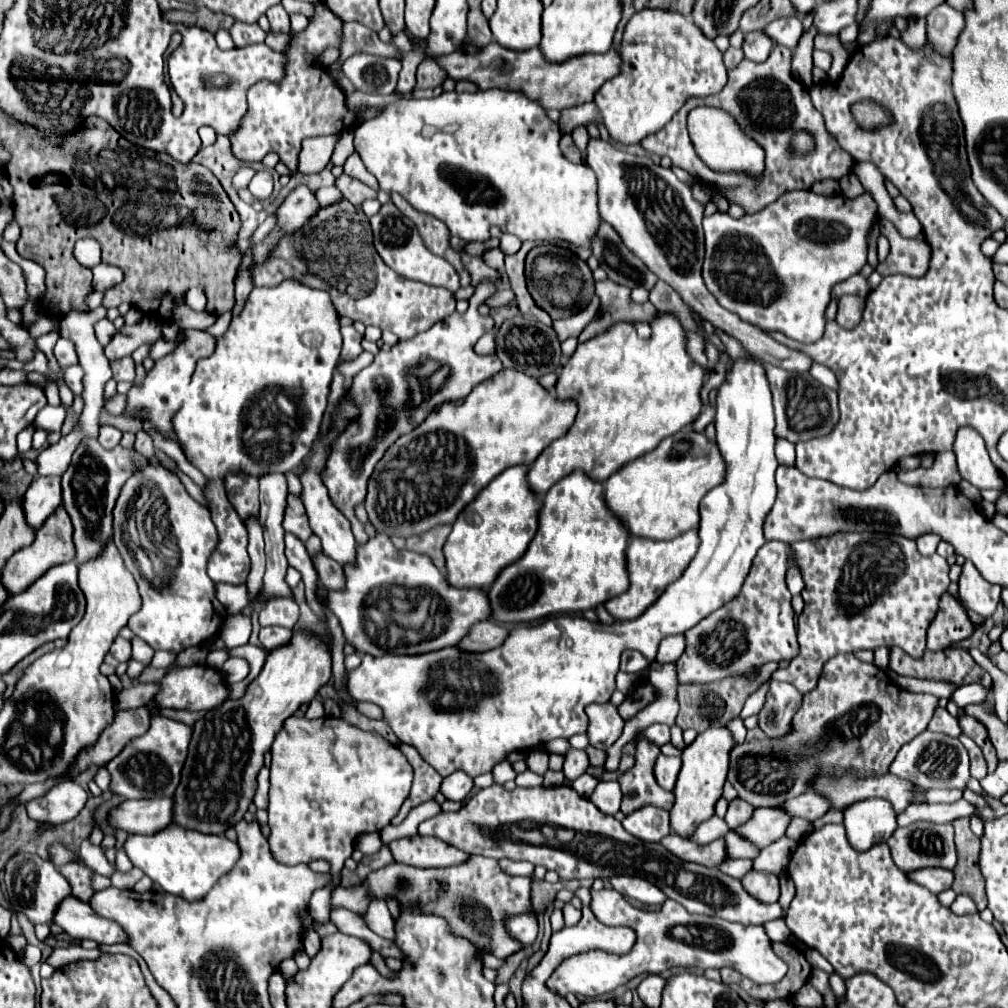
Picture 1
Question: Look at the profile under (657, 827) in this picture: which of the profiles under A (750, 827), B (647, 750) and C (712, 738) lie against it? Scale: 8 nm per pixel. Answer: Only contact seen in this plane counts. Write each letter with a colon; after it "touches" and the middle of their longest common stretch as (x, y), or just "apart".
A: apart
B: touches (647, 806)
C: touches (669, 821)

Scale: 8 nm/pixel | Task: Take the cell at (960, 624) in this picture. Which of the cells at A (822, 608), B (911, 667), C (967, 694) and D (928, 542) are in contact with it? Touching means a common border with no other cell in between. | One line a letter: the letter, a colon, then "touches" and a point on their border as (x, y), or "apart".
A: touches (933, 618)
B: touches (940, 650)
C: apart
D: apart

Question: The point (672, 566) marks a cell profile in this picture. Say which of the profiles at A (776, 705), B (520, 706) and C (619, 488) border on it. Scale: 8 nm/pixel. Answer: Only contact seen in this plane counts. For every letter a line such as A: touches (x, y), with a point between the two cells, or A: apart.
A: apart
B: touches (667, 586)
C: touches (664, 539)

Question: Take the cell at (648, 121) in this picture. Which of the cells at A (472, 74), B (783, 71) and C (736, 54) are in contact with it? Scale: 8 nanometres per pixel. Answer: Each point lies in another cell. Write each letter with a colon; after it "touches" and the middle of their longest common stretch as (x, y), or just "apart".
A: touches (611, 76)
B: touches (683, 104)
C: touches (724, 62)

